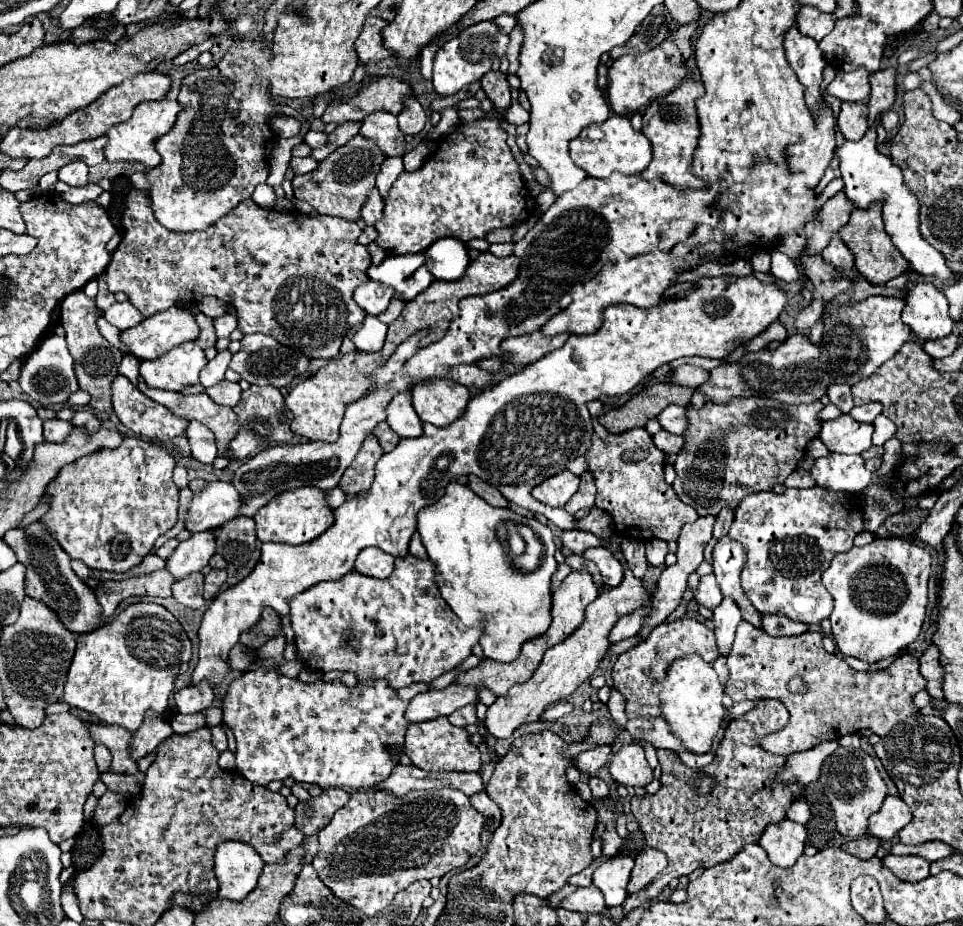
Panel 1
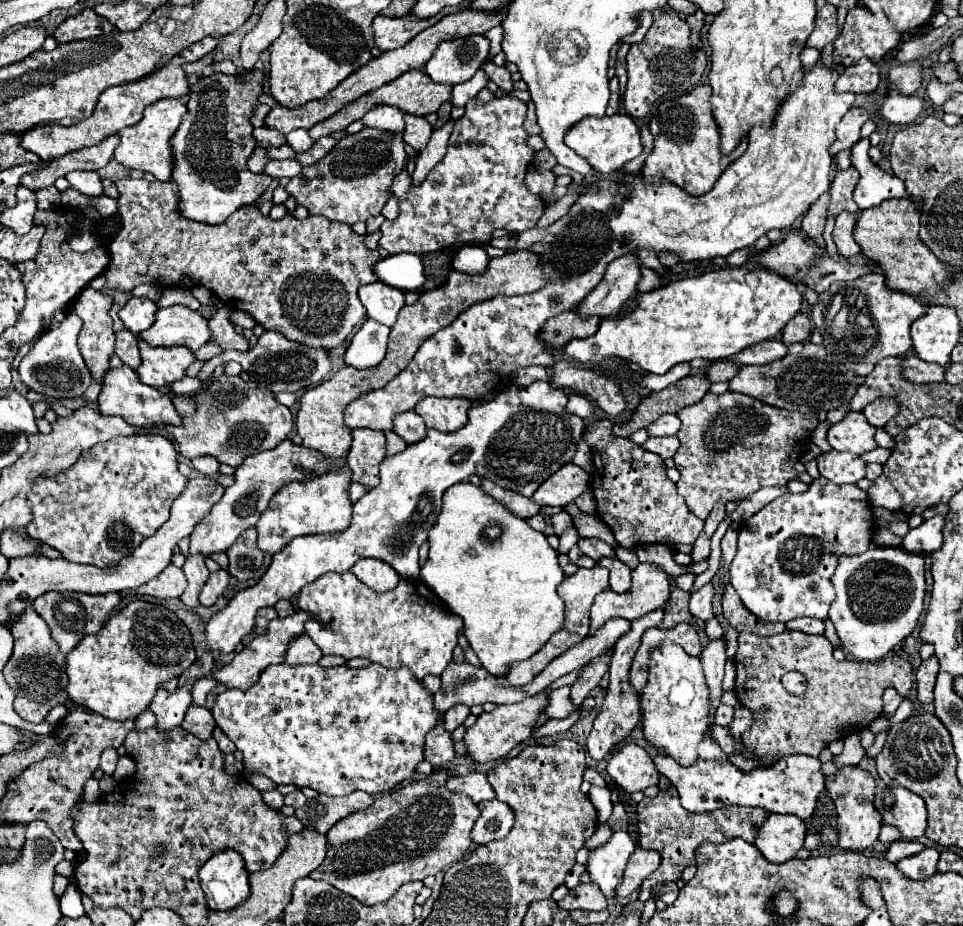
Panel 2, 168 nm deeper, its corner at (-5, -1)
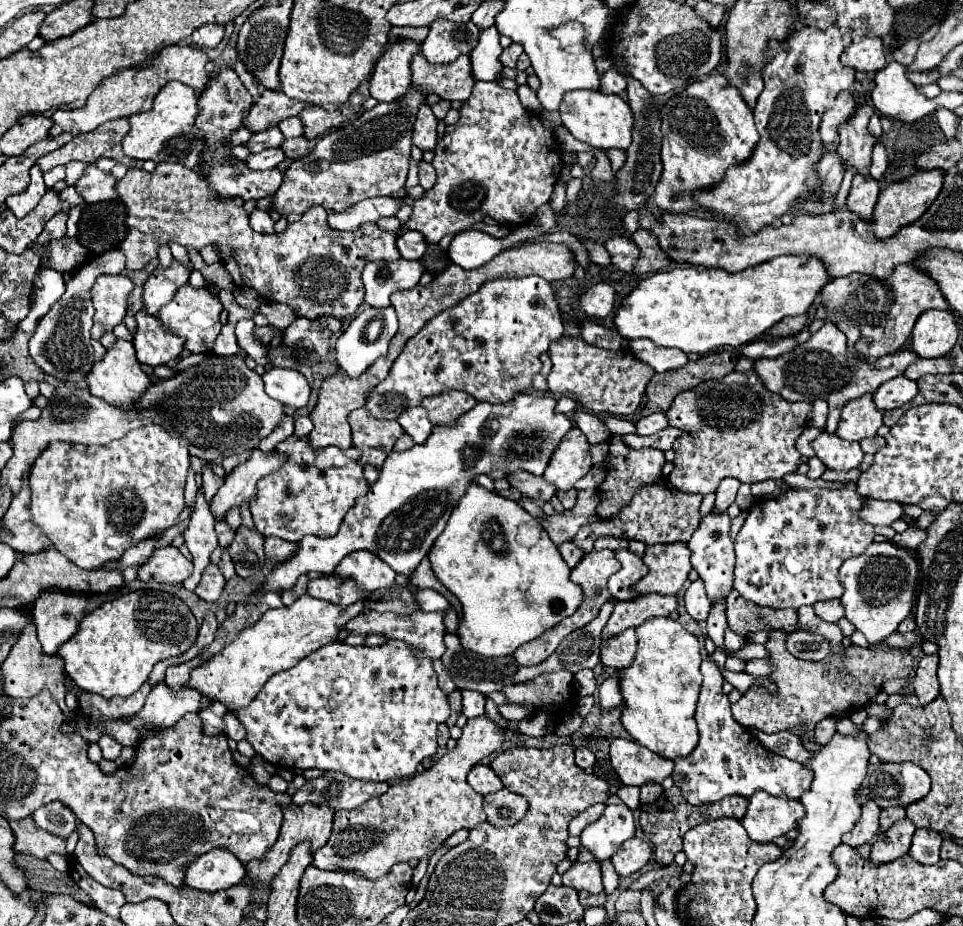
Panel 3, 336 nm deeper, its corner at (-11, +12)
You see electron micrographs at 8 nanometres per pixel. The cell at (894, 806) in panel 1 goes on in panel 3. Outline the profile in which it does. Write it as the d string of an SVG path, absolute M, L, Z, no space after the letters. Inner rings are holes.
M881 763L869 777L869 795L881 807L909 807L929 793L929 775L913 763Z

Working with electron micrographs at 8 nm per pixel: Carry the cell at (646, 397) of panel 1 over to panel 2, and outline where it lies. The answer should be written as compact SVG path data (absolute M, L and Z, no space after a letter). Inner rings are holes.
M697 372L697 374L689 374L689 376L681 378L677 384L673 384L661 392L651 392L649 396L645 396L641 400L641 404L637 406L631 420L613 426L613 434L631 436L639 428L647 428L661 414L667 414L667 412L675 414L681 408L699 402L707 394L709 386L711 386L709 380L701 372Z

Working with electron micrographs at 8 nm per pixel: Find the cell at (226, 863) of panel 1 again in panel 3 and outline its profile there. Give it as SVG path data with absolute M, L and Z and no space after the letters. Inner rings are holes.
M211 849L185 869L185 885L207 893L229 889L237 885L237 881L243 881L243 877L245 867L233 853L227 853L227 849Z

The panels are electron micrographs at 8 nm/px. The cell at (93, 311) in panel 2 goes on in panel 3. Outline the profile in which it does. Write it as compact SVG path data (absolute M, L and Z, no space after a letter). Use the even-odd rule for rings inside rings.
M119 273L119 275L99 275L93 285L93 339L99 339L105 331L113 331L119 325L127 311L127 297L133 291L133 281Z

